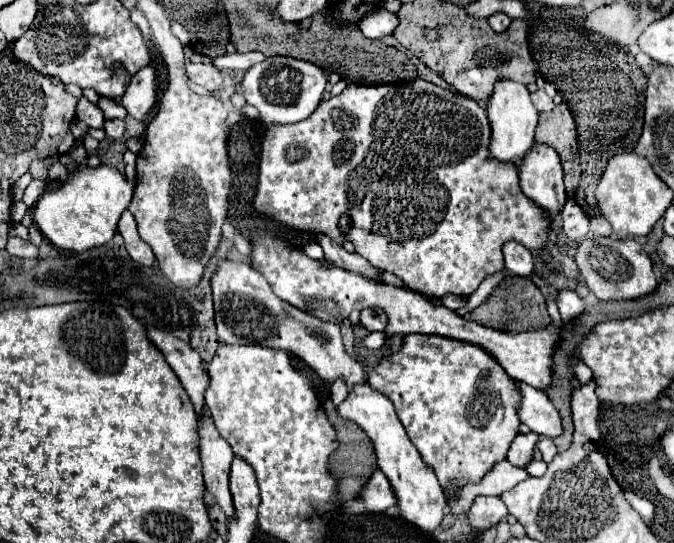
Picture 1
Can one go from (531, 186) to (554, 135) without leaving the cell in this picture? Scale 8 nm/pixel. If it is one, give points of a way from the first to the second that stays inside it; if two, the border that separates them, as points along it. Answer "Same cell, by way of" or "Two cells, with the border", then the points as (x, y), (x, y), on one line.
Two cells, with the border (535, 143), (549, 144), (558, 153), (558, 156), (560, 156), (560, 160), (563, 166), (563, 173), (565, 176), (565, 191), (567, 191), (568, 198)

